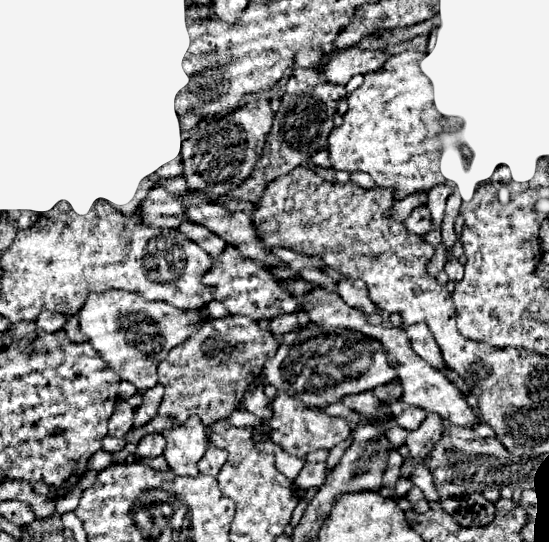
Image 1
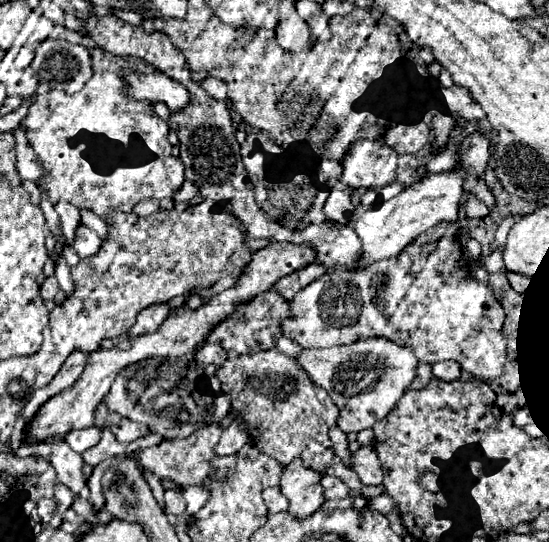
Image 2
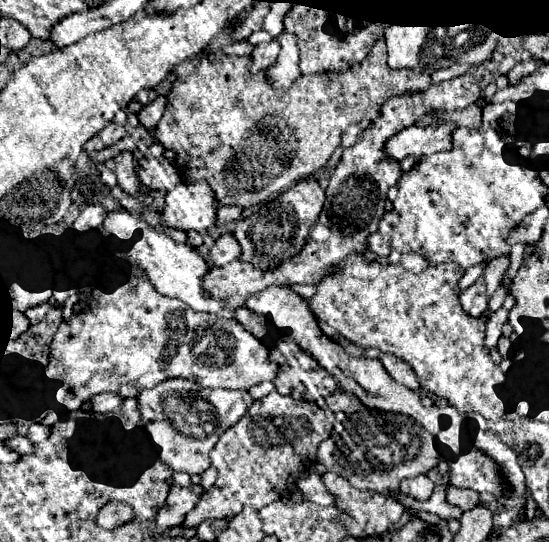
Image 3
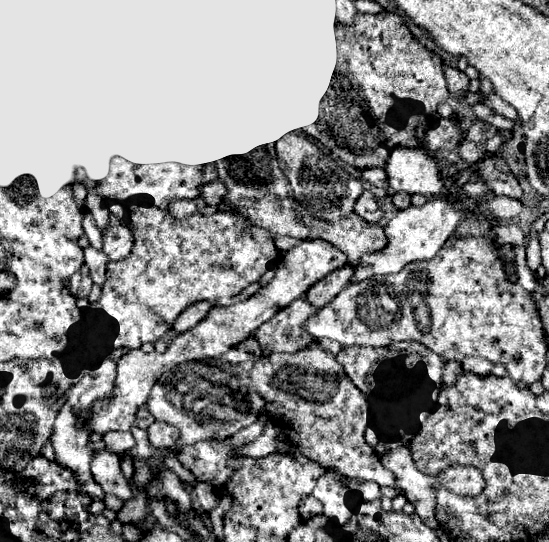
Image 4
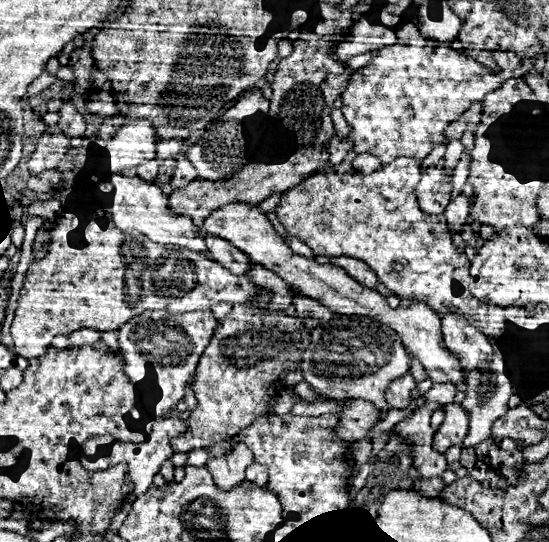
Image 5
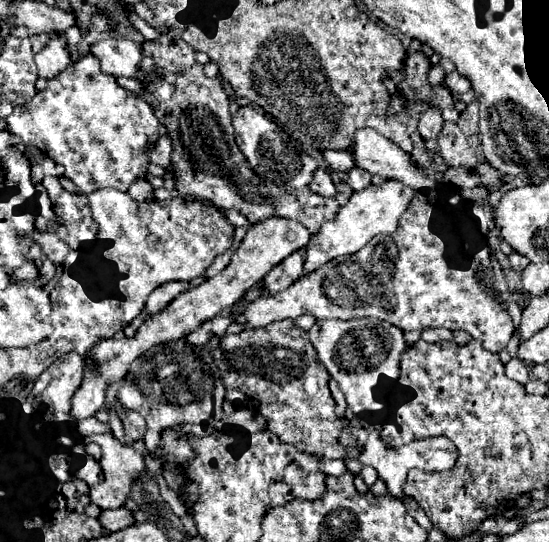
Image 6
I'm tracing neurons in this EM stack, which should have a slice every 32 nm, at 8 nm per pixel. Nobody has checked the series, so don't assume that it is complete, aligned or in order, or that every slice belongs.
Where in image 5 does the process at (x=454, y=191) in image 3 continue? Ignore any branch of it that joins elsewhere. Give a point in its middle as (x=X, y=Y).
(x=399, y=105)

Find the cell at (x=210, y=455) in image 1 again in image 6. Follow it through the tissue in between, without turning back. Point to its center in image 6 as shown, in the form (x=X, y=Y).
(x=280, y=495)

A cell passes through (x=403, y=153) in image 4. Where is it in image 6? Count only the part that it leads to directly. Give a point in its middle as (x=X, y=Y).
(x=370, y=151)

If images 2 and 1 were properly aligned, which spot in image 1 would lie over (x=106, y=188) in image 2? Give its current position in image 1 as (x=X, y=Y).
(x=405, y=164)

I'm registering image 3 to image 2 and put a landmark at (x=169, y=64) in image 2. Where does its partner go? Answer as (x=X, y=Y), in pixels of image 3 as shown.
(x=400, y=117)

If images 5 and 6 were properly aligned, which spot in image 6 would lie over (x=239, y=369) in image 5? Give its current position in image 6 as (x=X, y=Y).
(x=288, y=383)

